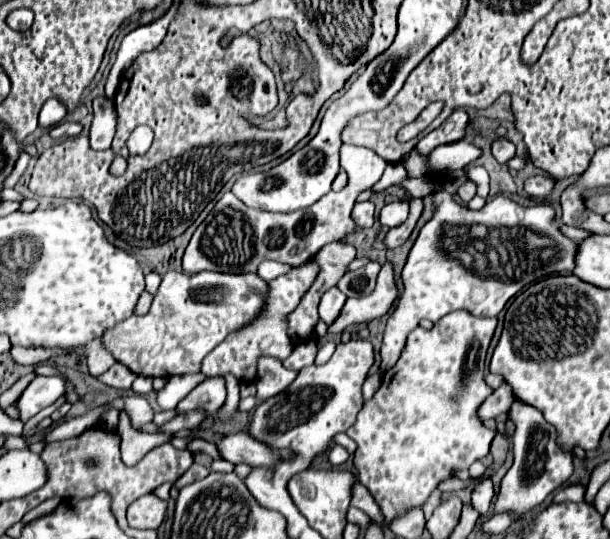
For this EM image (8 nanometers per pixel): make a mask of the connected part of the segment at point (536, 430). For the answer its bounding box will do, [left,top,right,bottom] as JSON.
[493,400,573,518]

